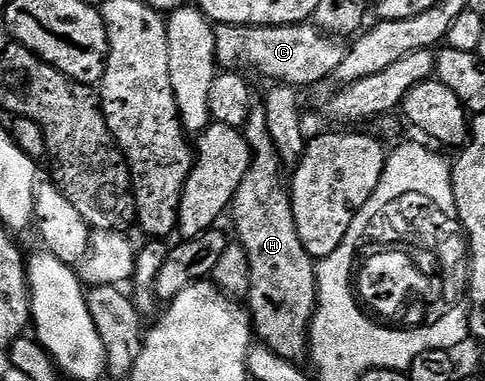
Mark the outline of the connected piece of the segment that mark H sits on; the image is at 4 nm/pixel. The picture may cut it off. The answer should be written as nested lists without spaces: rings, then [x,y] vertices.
[[[261,107],[252,108],[247,116],[245,126],[247,146],[251,148],[251,165],[247,168],[245,179],[241,179],[241,187],[237,187],[235,199],[231,202],[229,217],[235,220],[235,233],[238,244],[245,247],[245,255],[249,257],[249,291],[246,300],[251,301],[249,312],[253,333],[262,344],[272,349],[277,355],[290,362],[298,362],[298,357],[308,352],[308,333],[316,308],[315,268],[316,262],[307,254],[301,239],[297,235],[297,223],[291,206],[291,195],[285,184],[285,170],[279,162],[277,147],[269,135],[267,116]]]

